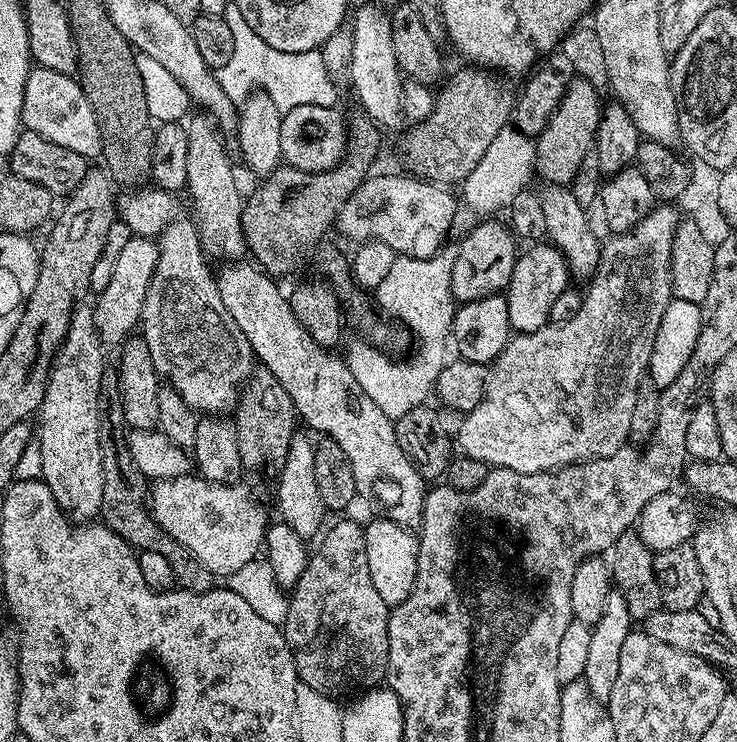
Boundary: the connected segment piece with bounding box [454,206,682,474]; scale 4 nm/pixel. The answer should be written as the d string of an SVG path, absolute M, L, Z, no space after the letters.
M657 206L638 226L628 232L618 232L611 237L612 241L605 243L600 251L600 261L596 267L596 275L591 277L584 292L582 310L578 310L570 322L554 324L549 322L545 328L533 332L522 332L513 335L501 350L498 357L490 364L484 382L484 397L461 420L460 429L454 432L454 448L461 456L478 458L478 462L492 468L518 470L518 474L538 474L539 472L554 472L557 468L565 468L568 464L578 464L581 460L597 460L603 456L614 454L618 449L629 443L630 422L633 417L635 398L638 395L639 383L646 377L650 354L654 350L654 338L658 338L658 326L662 326L662 314L666 314L666 306L670 306L674 295L671 284L671 247L674 246L676 227L682 219L681 213L675 212L672 206Z

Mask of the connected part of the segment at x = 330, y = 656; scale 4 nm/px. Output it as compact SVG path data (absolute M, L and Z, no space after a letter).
M340 520L330 528L319 537L320 545L309 555L302 578L298 578L295 588L291 589L282 631L296 663L299 683L310 686L310 690L318 690L318 694L341 698L347 692L356 694L381 683L388 667L390 606L382 602L378 590L374 590L374 582L370 582L364 524L356 520Z

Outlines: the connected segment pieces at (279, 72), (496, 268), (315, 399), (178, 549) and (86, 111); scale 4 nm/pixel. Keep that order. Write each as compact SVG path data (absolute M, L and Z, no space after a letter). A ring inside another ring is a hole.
M234 2L228 3L223 17L226 26L230 26L230 31L234 33L234 54L230 57L230 62L226 62L226 66L215 69L222 90L226 90L226 98L234 102L243 101L246 96L244 88L259 86L270 94L270 98L274 98L274 102L282 110L294 106L337 107L337 81L328 72L320 50L283 52L274 50L274 46L266 46L266 42L262 42L262 38L258 38L258 34L250 30L246 18L242 18L242 10L238 10ZM251 84L256 85L251 86Z
M484 218L473 224L463 233L464 241L455 245L456 257L454 258L454 266L450 274L450 290L452 297L455 298L457 305L478 302L487 296L494 296L503 293L510 282L510 274L514 274L514 266L516 265L516 257L518 255L517 237L514 235L511 227L507 223L499 224L496 218Z
M225 263L225 268L215 273L215 278L218 290L222 294L222 303L226 305L226 310L230 310L230 318L238 322L238 330L246 334L253 357L259 363L261 360L264 363L263 367L271 373L276 383L290 394L297 417L303 423L305 420L313 428L313 433L320 432L316 434L323 434L327 439L338 442L338 446L342 446L346 458L350 458L350 470L354 470L359 499L369 500L385 520L393 520L405 526L419 525L424 513L426 481L402 450L394 421L385 414L382 406L378 406L378 402L374 402L374 398L370 398L370 394L366 394L366 390L362 390L362 386L358 386L358 378L350 374L347 359L340 357L339 360L335 351L318 346L318 342L314 342L314 338L306 334L302 322L294 318L291 299L285 293L284 296L280 293L280 288L276 285L279 283L255 263L244 263Z
M105 443L104 450L104 506L102 509L103 523L121 536L127 544L132 545L137 550L163 554L166 562L174 566L177 585L185 592L208 592L214 586L214 577L186 546L174 542L174 538L168 536L160 523L152 517L149 505L124 481L124 476L120 473L120 460L116 457L116 448L112 444Z
M39 66L33 67L26 80L26 94L22 98L23 127L34 134L42 134L57 146L66 146L74 154L96 158L103 150L102 133L94 106L84 93L83 83L75 75Z

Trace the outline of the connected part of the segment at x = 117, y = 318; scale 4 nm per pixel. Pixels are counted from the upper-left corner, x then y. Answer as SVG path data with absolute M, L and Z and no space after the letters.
M133 236L130 242L126 242L122 254L118 254L118 263L114 266L114 271L110 277L110 286L102 290L95 297L94 315L96 317L96 332L100 336L100 343L105 346L123 345L126 337L133 331L132 327L137 327L142 306L146 302L146 290L150 286L150 278L154 278L154 270L158 266L158 243L155 239L146 236Z

